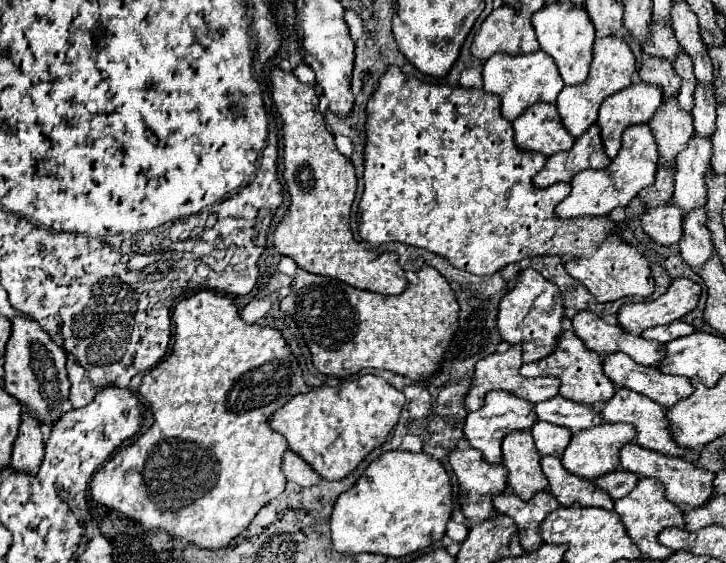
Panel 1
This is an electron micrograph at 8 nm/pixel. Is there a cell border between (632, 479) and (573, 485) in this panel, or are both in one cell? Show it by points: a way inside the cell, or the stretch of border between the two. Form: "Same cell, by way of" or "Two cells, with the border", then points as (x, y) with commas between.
Two cells, with the border (593, 481), (600, 490), (611, 496), (613, 501)

